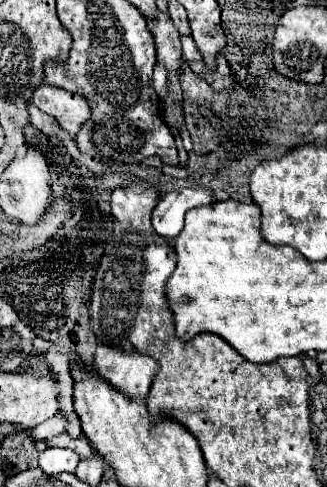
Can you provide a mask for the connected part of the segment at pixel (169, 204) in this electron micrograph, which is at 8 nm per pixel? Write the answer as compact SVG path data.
M205 187L167 193L157 201L153 215L151 215L151 223L153 223L155 231L161 233L161 237L171 241L183 229L183 217L189 209L201 207L201 205L211 205L213 201L215 201L213 193Z

